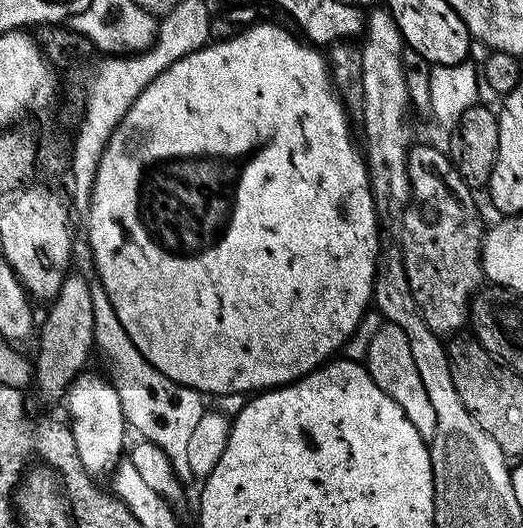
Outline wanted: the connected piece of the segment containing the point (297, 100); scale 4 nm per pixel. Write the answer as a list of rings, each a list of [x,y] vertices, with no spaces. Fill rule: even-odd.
[[[261,21],[235,35],[233,39],[223,41],[212,41],[207,45],[198,48],[194,53],[174,61],[165,69],[157,79],[150,81],[146,89],[130,105],[126,117],[114,129],[114,133],[108,141],[98,161],[98,173],[94,177],[94,189],[92,190],[92,200],[88,206],[87,214],[91,215],[113,215],[113,219],[108,219],[104,227],[108,231],[100,231],[96,235],[96,267],[100,270],[98,282],[106,289],[110,301],[114,305],[114,313],[118,313],[118,321],[122,321],[122,329],[126,329],[129,340],[134,341],[135,347],[166,377],[178,381],[180,385],[192,387],[201,393],[212,395],[236,395],[239,391],[252,391],[248,393],[260,393],[265,389],[275,389],[284,386],[285,383],[294,383],[301,379],[303,375],[309,375],[317,367],[329,362],[343,348],[344,340],[354,333],[354,329],[360,324],[360,319],[364,312],[369,310],[372,303],[372,282],[376,276],[376,257],[380,254],[380,228],[376,222],[376,206],[372,200],[372,190],[368,180],[368,165],[364,161],[361,148],[352,140],[352,131],[348,128],[350,116],[340,103],[340,97],[336,94],[332,85],[332,76],[328,73],[328,64],[325,56],[320,55],[315,46],[307,42],[295,39],[288,31],[283,31],[280,27],[275,27],[269,21]]]

